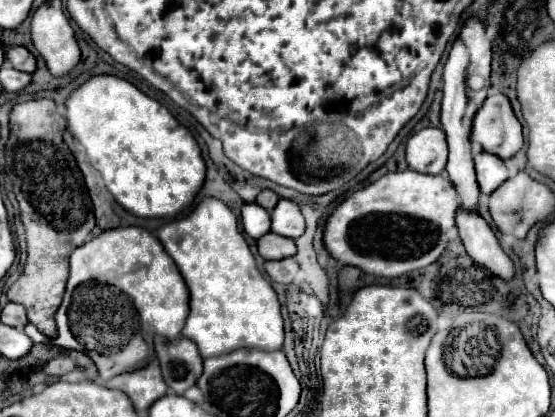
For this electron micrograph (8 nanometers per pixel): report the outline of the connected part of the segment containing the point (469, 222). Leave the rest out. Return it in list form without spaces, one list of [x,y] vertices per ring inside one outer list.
[[[459,209],[457,227],[461,241],[475,263],[489,269],[489,273],[503,281],[511,281],[515,277],[515,265],[511,257],[503,251],[495,233],[481,215],[469,215],[469,211]]]

